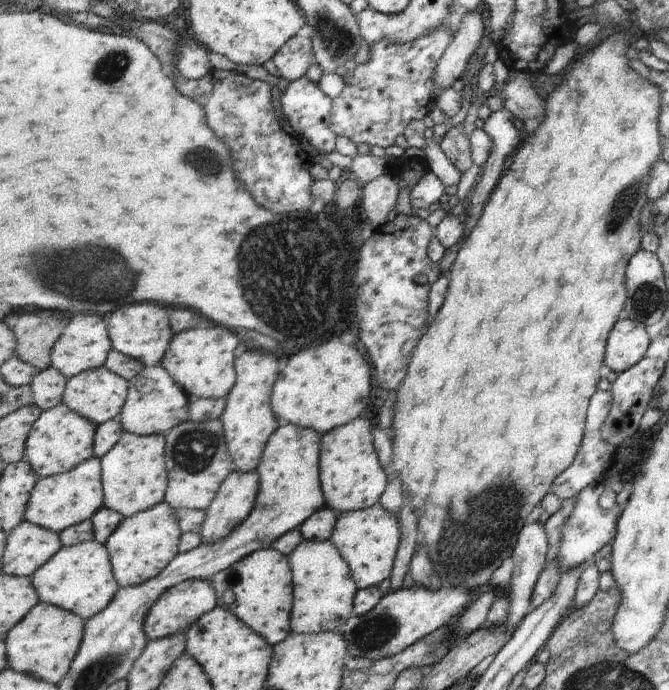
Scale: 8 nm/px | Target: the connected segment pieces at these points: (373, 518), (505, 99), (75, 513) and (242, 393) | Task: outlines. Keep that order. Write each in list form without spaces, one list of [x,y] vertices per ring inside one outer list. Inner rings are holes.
[[[381,501],[365,510],[342,513],[330,540],[335,544],[339,554],[347,561],[358,584],[358,593],[354,602],[354,616],[363,616],[371,612],[381,602],[384,594],[378,586],[391,578],[394,562],[400,545],[400,524],[398,516],[393,516]]]
[[[509,70],[509,76],[500,89],[485,93],[487,97],[499,97],[505,109],[523,120],[528,134],[533,134],[545,120],[544,97],[535,88],[539,76],[539,72],[526,74],[519,70]]]
[[[93,457],[71,470],[47,478],[39,478],[27,507],[26,520],[57,533],[92,519],[106,506],[103,488],[102,459]]]
[[[242,349],[239,358],[236,358],[235,370],[238,374],[238,381],[234,389],[228,394],[225,412],[219,418],[225,428],[227,446],[234,462],[233,470],[239,470],[239,472],[253,472],[253,470],[256,470],[262,461],[263,451],[266,449],[268,441],[281,425],[272,408],[274,384],[278,381],[279,376],[277,368],[279,368],[277,358],[273,354],[263,352],[260,349]]]

